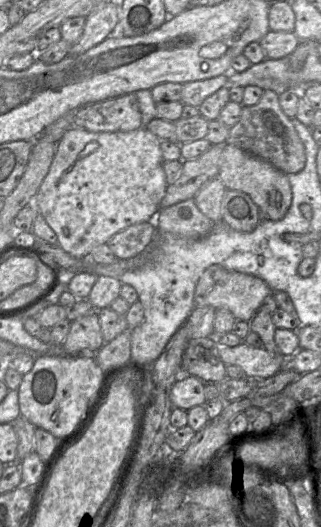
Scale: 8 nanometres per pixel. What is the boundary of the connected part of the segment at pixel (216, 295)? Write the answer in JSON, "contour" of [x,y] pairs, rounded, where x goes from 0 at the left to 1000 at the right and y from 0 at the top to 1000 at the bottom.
{"contour":[[[660,503],[629,518],[614,535],[604,573],[611,583],[664,581],[673,586],[710,586],[741,609],[779,611],[822,567],[844,558],[854,560],[866,584],[928,600],[894,556],[882,552],[850,554],[816,529],[798,524],[710,512],[682,503]]]}

